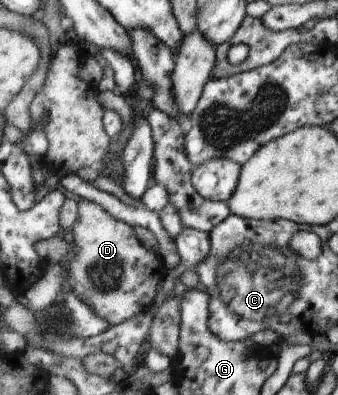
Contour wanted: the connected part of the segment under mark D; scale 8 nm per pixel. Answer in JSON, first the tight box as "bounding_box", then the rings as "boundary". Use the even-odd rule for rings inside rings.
{"bounding_box":[68,199,170,326],"boundary":[[[78,199],[78,202],[79,217],[72,229],[78,251],[69,265],[68,286],[98,317],[106,319],[110,326],[120,325],[150,310],[170,268],[166,268],[158,252],[142,245],[128,223],[112,217],[98,203],[86,199]]]}

